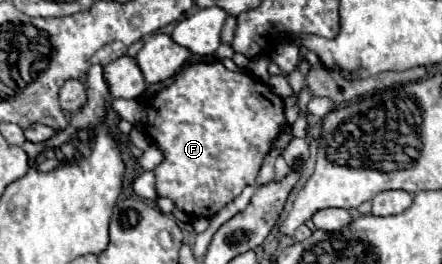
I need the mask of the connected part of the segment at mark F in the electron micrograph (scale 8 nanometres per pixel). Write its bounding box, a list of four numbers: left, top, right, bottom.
[145,60,287,218]

